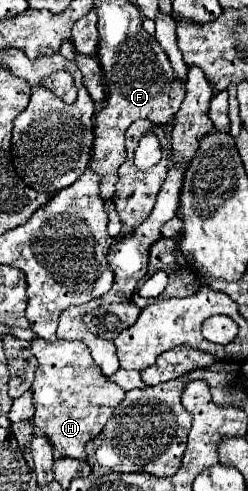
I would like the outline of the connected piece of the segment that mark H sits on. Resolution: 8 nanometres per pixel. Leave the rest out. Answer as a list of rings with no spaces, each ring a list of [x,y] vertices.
[[[36,337],[32,339],[32,353],[38,359],[36,379],[32,383],[36,407],[34,423],[64,457],[82,461],[86,459],[86,443],[102,431],[114,409],[122,403],[126,391],[100,373],[90,349],[78,339],[46,341]]]

